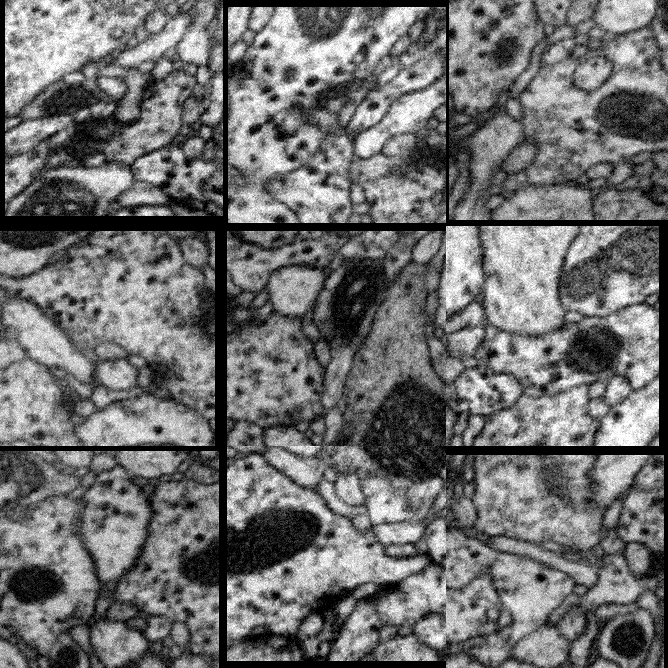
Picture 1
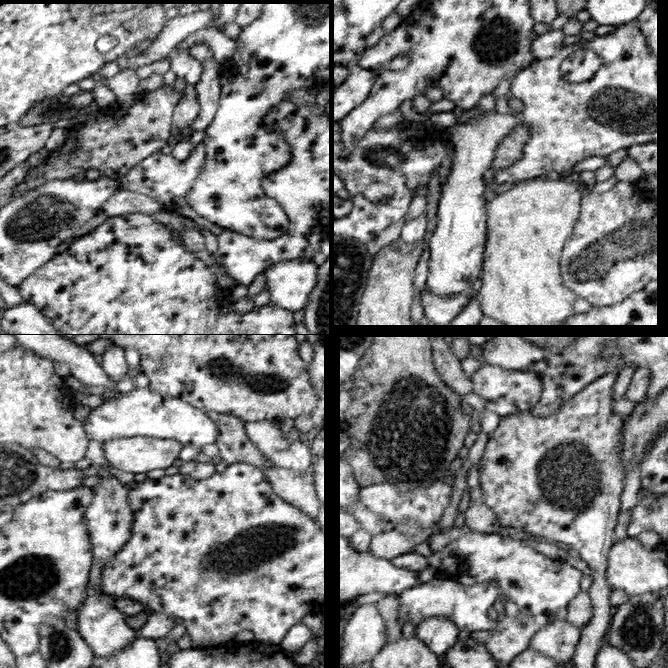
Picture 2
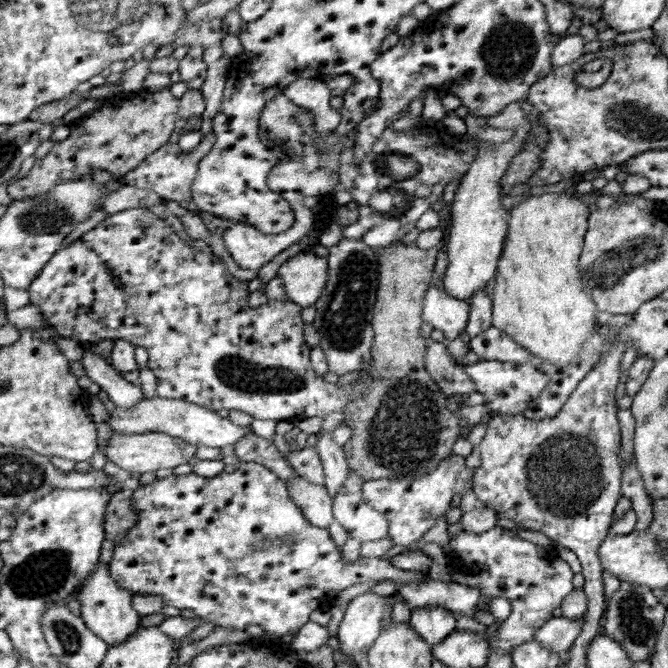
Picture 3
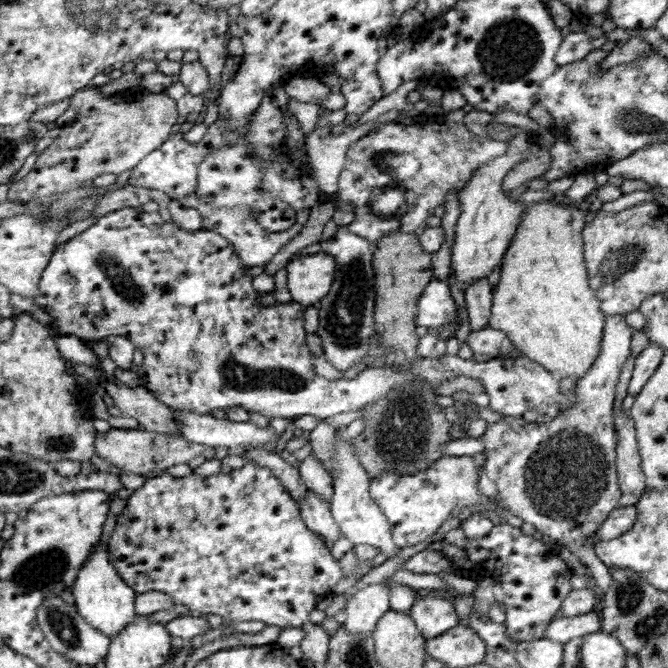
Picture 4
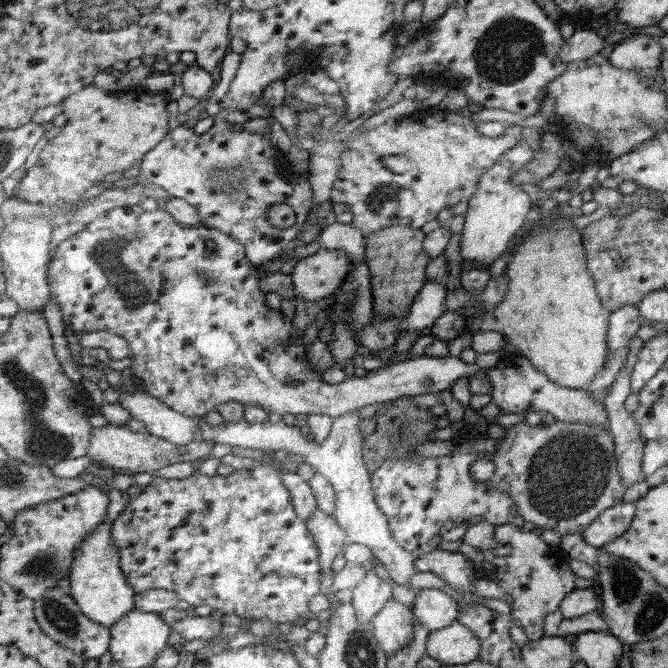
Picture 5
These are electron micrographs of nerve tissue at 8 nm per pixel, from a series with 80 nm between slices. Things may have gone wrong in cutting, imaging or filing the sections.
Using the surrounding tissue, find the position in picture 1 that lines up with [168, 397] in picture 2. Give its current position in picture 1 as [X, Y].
[171, 404]

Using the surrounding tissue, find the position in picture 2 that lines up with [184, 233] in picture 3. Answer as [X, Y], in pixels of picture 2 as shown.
[178, 236]

